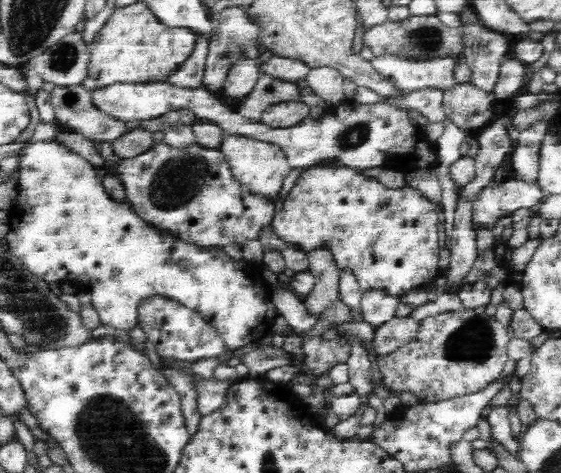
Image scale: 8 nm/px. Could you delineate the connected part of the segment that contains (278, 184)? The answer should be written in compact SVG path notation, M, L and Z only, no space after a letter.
M224 135L220 144L220 152L227 158L231 171L238 182L254 194L276 197L282 188L282 181L293 168L287 163L286 155L278 145L264 142L254 137L240 135Z

